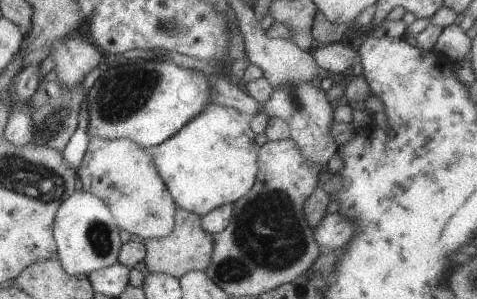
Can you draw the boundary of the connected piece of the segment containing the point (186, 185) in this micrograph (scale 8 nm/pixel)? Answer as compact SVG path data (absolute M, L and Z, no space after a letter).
M211 101L180 131L150 150L178 208L202 217L216 207L238 201L252 189L259 169L259 146L250 121L250 115Z

